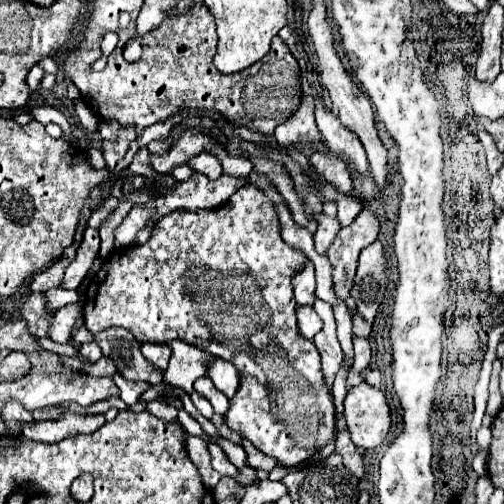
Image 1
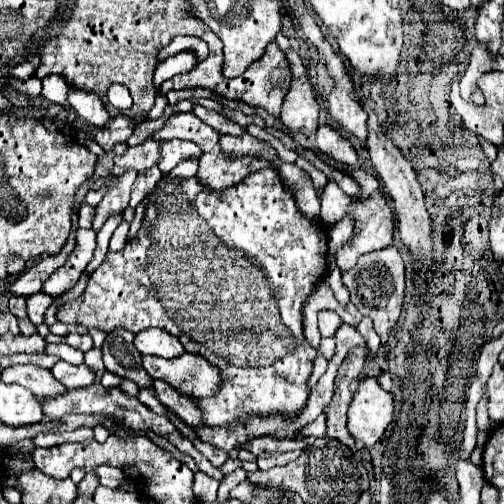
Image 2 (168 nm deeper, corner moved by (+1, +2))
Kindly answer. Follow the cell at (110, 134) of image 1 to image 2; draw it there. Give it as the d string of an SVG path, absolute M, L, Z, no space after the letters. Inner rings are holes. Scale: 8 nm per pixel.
M71 87L69 93L67 93L67 99L69 99L69 105L75 107L77 115L83 117L89 125L103 127L105 121L109 119L109 113L107 113L107 109L103 107L101 97L99 97L95 91Z

